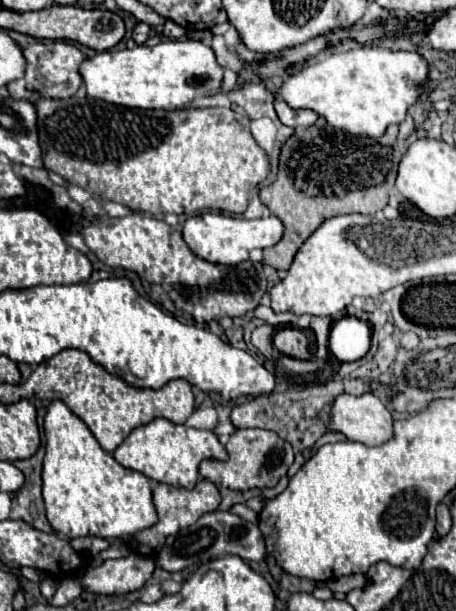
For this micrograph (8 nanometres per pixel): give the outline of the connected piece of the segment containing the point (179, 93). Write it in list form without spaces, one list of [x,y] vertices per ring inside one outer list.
[[[191,39],[157,43],[155,47],[137,45],[133,49],[103,51],[103,53],[97,53],[95,57],[85,59],[79,67],[79,75],[83,77],[89,97],[123,105],[123,107],[139,107],[139,109],[183,109],[187,103],[191,103],[197,97],[215,95],[217,91],[221,91],[221,85],[223,85],[223,67],[217,65],[211,47]]]

